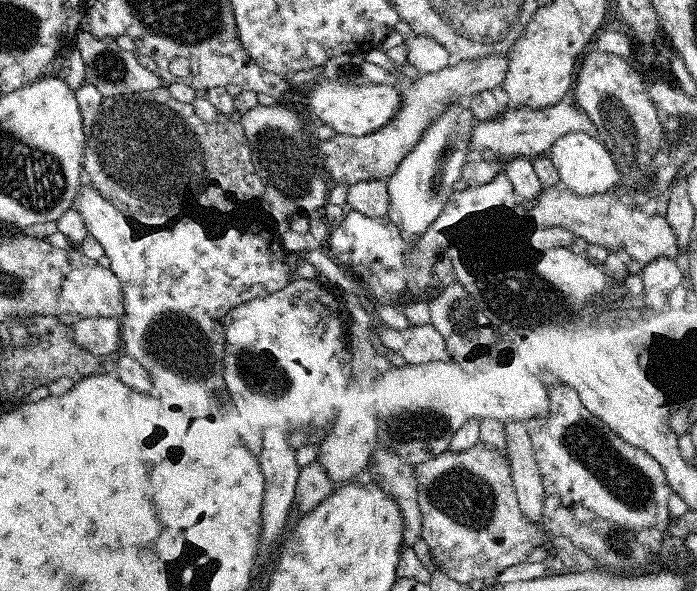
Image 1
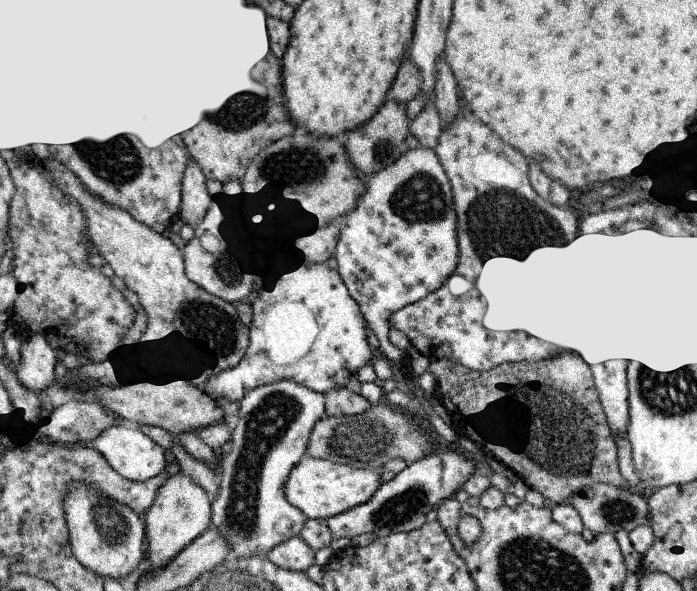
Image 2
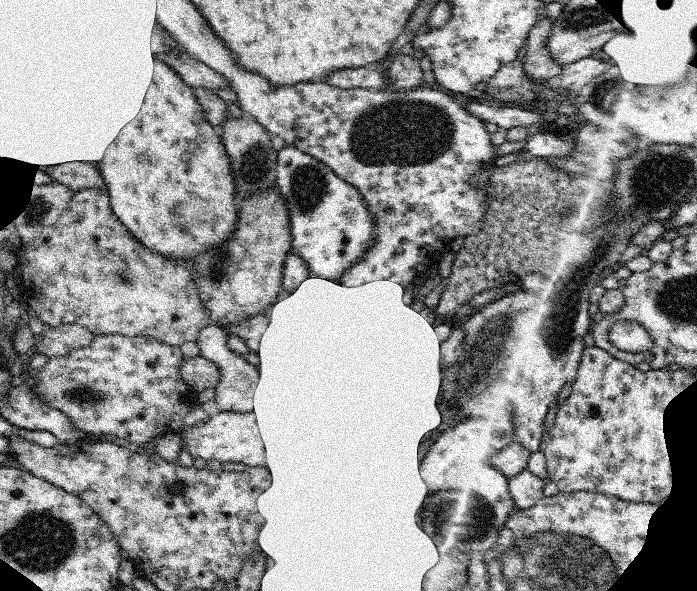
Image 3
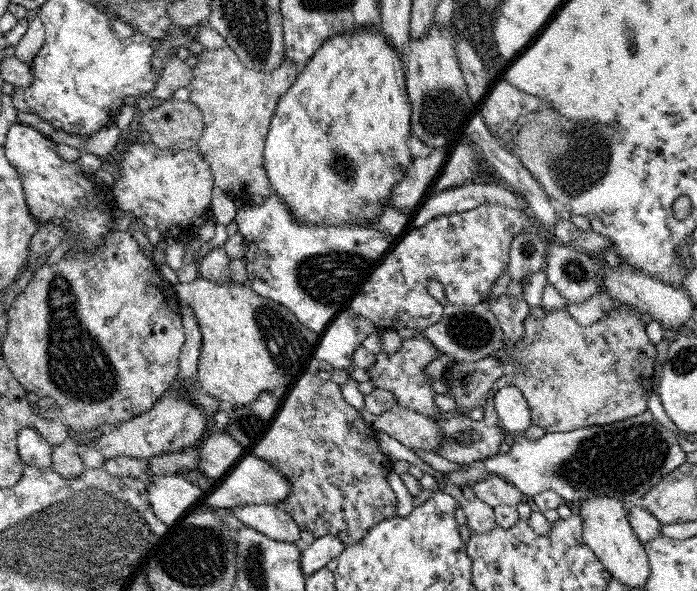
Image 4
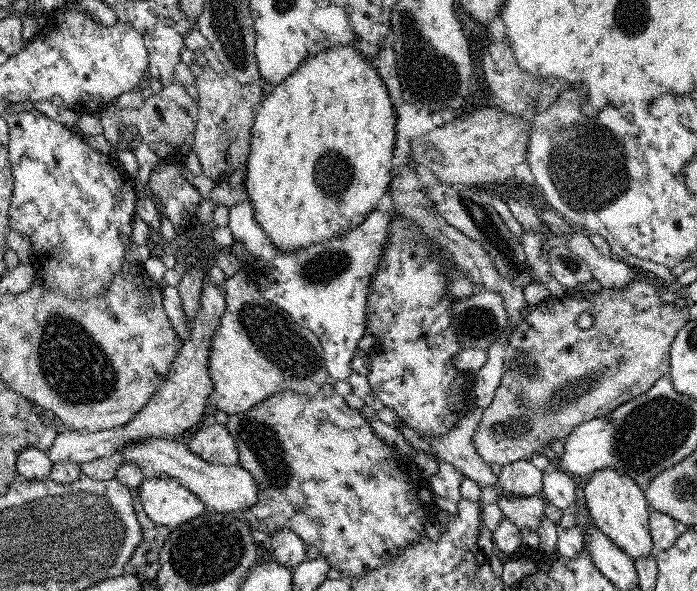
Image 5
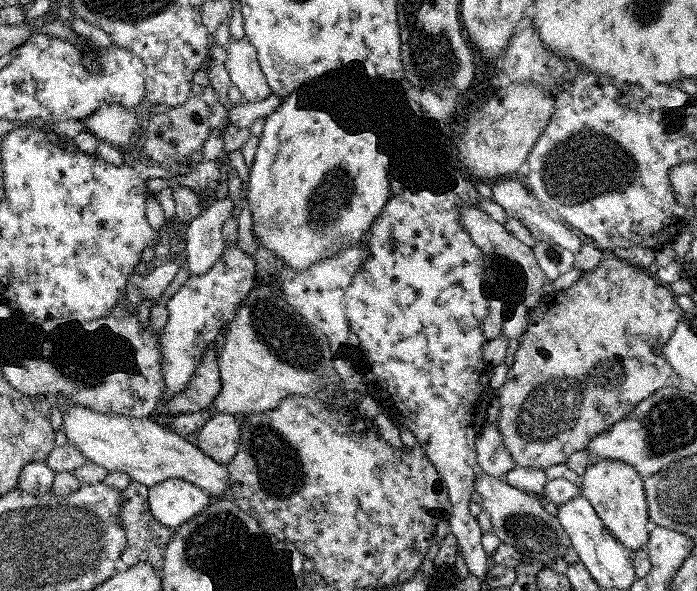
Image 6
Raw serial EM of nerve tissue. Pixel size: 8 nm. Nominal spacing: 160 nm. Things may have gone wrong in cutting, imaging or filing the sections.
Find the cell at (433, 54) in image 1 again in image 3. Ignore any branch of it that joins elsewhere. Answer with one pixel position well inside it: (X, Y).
(528, 488)

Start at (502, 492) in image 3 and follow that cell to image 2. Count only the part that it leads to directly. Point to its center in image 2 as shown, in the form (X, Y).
(272, 433)

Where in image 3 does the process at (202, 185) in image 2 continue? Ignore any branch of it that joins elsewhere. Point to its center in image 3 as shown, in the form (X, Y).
(200, 373)

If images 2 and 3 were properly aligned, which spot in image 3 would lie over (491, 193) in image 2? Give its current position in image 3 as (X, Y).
(351, 132)

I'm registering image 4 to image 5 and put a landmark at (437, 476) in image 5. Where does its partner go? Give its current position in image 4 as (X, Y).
(421, 472)

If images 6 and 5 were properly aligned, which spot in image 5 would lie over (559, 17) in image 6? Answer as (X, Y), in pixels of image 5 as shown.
(551, 14)

